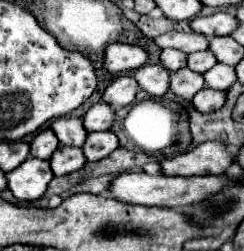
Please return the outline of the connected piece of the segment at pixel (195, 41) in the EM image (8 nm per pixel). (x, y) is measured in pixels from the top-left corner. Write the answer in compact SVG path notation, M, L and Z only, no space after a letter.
M166 32L158 38L154 38L154 44L158 48L176 48L184 54L192 54L198 50L208 50L208 40L202 38L202 34L186 34L186 32Z

